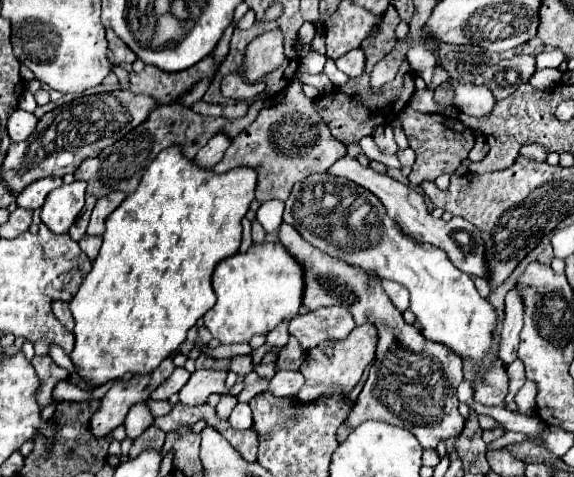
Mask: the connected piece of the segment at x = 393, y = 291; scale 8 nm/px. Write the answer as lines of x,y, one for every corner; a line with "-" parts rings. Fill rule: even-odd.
368,274
368,278
374,280
374,282
380,282
381,286
386,293
389,294
389,298
400,312
403,313
409,308
409,293
402,285
396,282
380,279
376,274

